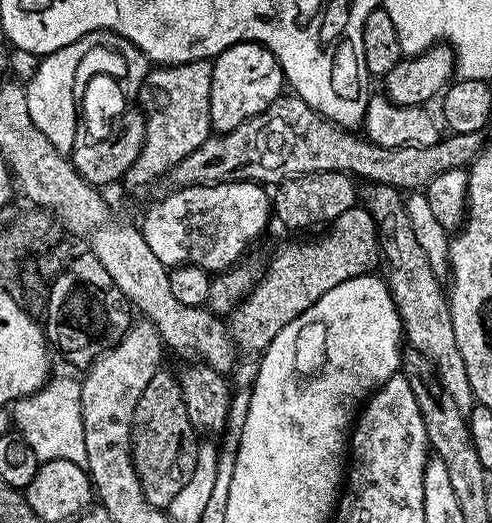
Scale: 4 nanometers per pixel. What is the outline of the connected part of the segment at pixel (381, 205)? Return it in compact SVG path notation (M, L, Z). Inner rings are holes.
M370 184L367 192L361 193L361 203L378 223L378 247L380 260L390 273L384 279L394 299L394 308L402 319L402 331L407 345L415 352L422 352L434 365L438 380L452 394L452 402L460 411L469 413L474 407L474 391L468 382L468 370L464 358L460 358L460 346L456 346L456 330L452 330L452 314L447 289L443 281L428 266L424 250L416 243L416 234L408 222L403 195L399 189L387 184Z

